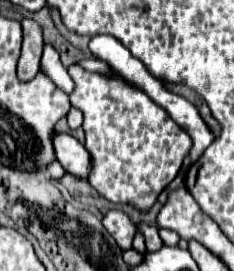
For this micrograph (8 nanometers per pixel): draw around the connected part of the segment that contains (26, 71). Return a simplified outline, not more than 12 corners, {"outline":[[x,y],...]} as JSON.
{"outline":[[21,20],[19,80],[39,72],[43,38],[35,20]]}

